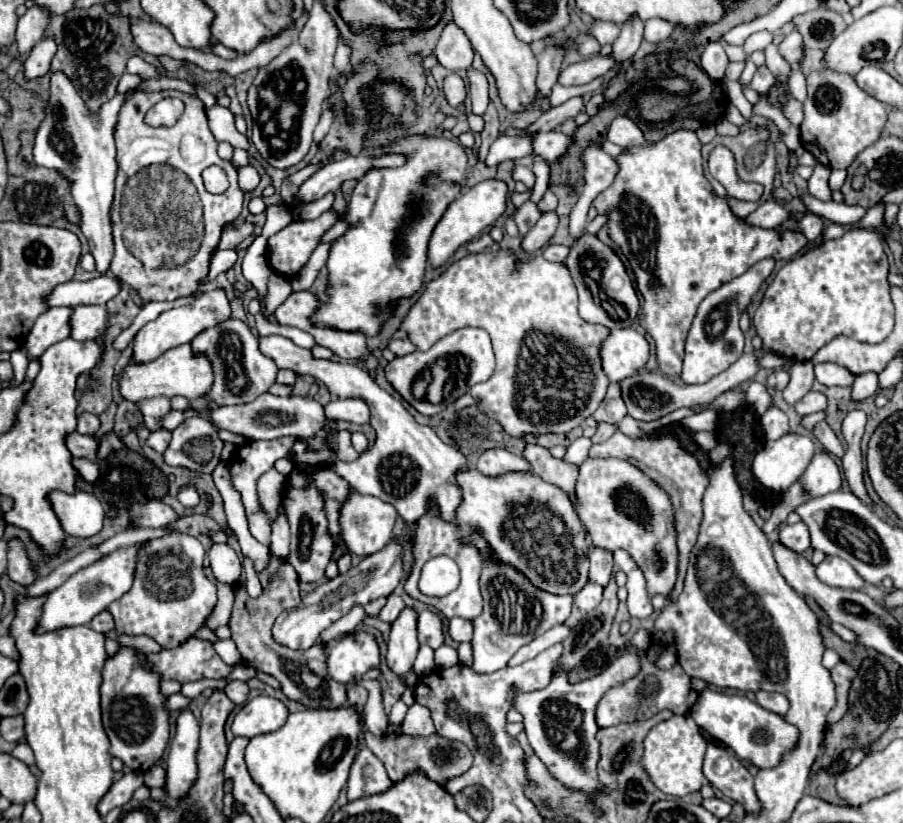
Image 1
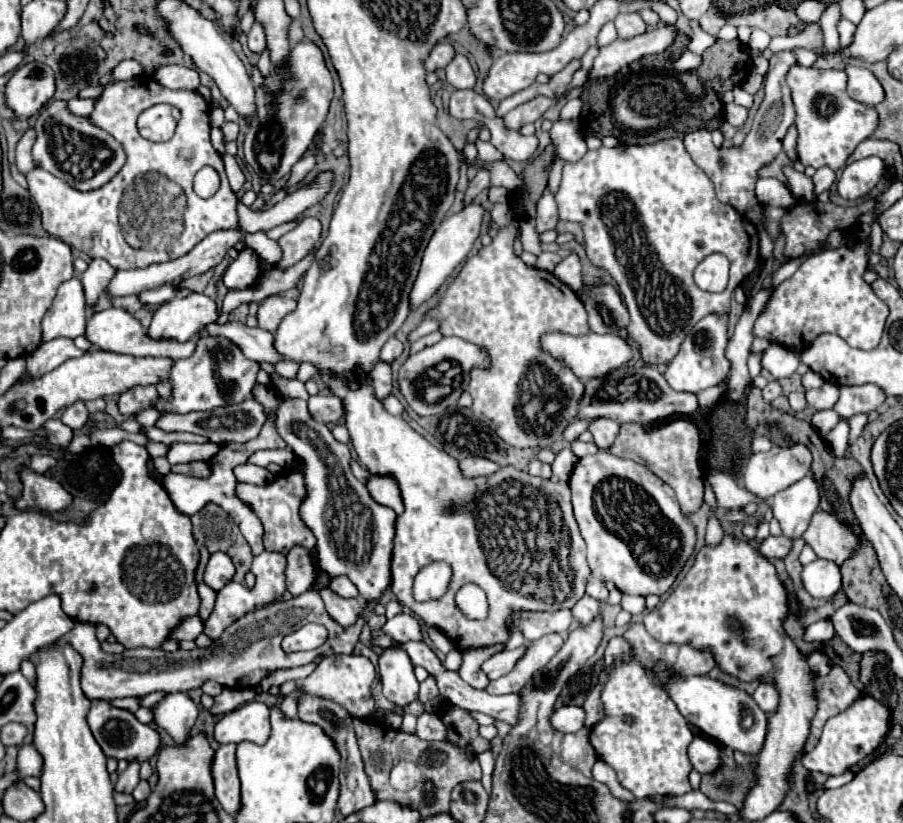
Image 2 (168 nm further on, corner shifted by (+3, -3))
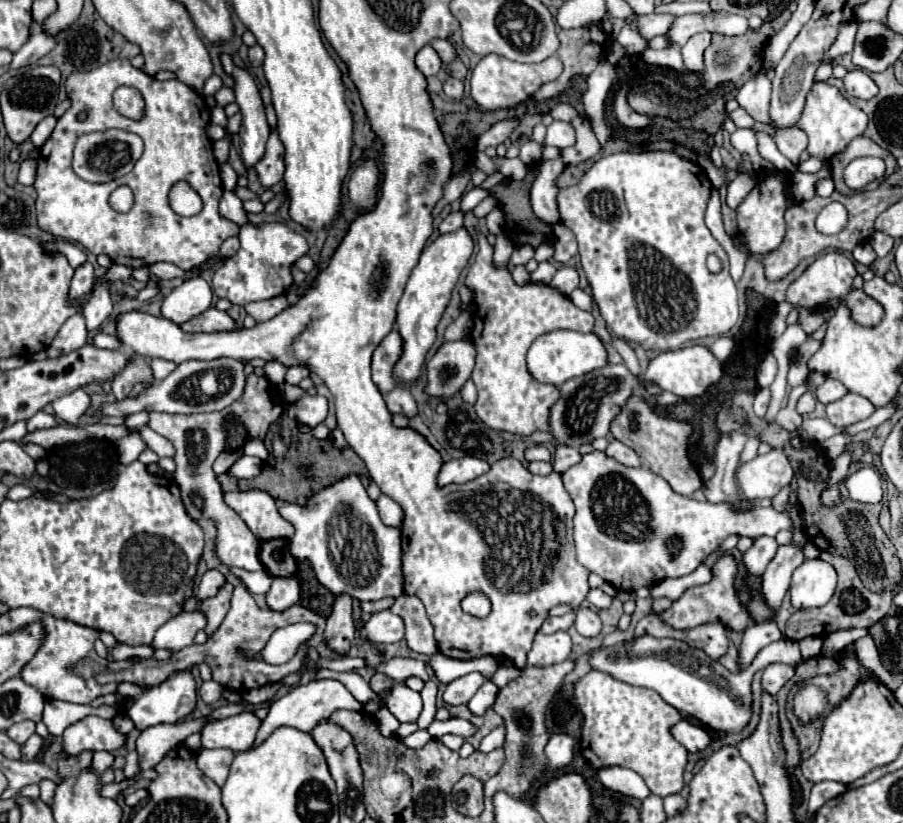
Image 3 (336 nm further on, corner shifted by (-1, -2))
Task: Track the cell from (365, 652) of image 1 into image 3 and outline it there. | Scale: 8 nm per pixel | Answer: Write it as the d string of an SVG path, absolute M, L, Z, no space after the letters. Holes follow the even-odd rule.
M319 679L319 681L311 681L307 685L297 685L295 689L291 689L285 697L277 699L271 707L267 717L261 721L261 727L257 731L257 739L253 743L253 747L261 745L277 727L295 727L299 731L311 733L313 727L317 727L317 723L321 723L323 719L327 719L333 711L337 709L353 709L353 711L361 711L363 703L359 703L345 685L341 685L335 679Z

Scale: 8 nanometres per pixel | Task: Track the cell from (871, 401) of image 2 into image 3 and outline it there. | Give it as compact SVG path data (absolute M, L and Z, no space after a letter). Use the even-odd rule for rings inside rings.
M847 393L843 399L827 405L827 417L839 429L867 419L873 411L875 407L865 397L855 393Z

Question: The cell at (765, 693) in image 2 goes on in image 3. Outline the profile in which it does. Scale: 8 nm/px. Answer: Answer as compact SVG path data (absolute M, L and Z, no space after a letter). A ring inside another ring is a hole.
M771 663L765 671L763 671L763 689L769 695L777 695L777 691L787 683L787 679L791 679L795 675L795 667L793 665L785 665L785 663Z

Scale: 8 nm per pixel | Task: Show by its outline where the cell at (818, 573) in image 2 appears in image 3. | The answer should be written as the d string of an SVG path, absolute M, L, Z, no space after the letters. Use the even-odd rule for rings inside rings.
M805 559L793 573L791 605L795 609L823 607L837 585L837 573L821 559Z

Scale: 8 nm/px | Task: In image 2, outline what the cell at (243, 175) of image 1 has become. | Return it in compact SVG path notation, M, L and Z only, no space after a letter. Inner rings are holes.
M229 154L223 156L223 162L225 162L225 172L227 172L227 178L229 178L231 188L233 188L235 192L239 192L239 190L243 188L243 184L245 184L245 174L243 174L243 170L239 168L237 160L235 160L233 156L229 156Z

